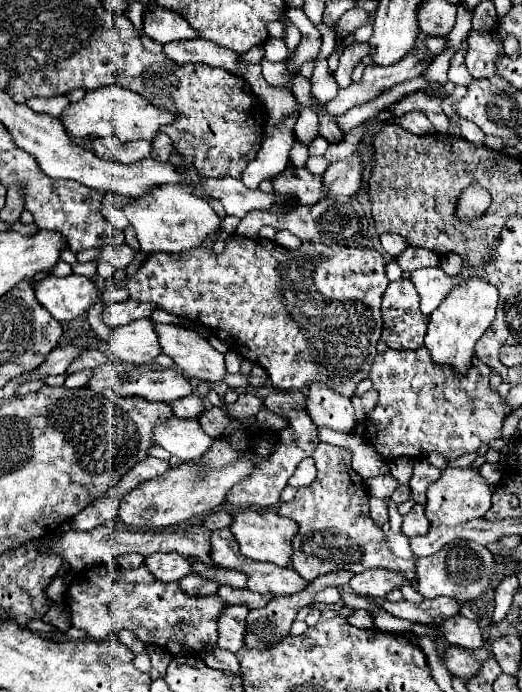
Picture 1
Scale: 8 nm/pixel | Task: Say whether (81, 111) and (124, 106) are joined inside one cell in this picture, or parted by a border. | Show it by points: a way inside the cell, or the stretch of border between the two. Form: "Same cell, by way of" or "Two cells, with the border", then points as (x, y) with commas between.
Same cell, by way of (123, 106)

